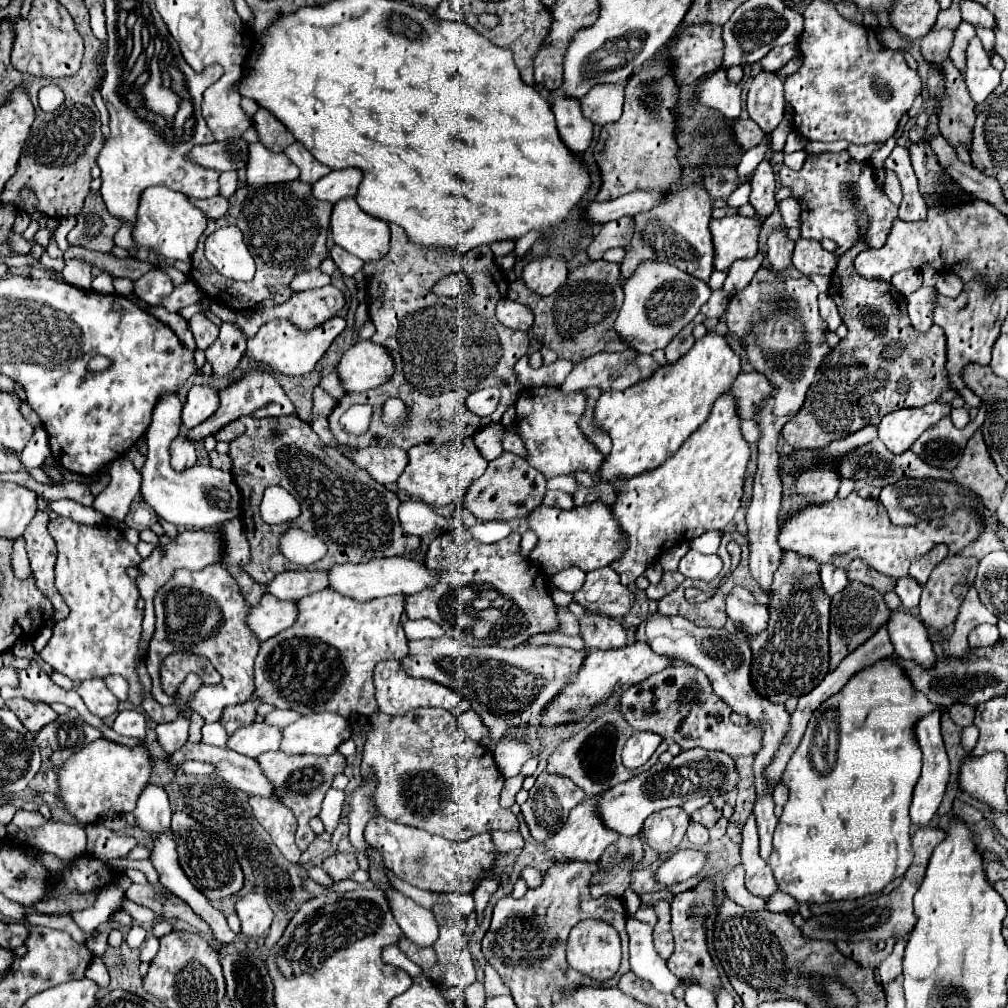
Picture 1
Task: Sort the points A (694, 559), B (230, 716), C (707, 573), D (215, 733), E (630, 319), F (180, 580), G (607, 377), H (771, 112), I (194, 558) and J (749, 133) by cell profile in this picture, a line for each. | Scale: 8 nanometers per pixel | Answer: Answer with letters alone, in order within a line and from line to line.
A C
B
D
E
F
G
H
I
J

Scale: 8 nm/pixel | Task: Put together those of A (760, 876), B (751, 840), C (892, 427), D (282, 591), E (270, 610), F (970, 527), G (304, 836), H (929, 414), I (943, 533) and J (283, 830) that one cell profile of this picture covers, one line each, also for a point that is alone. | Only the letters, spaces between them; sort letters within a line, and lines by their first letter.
A B
C H
D
E
F I
G
J

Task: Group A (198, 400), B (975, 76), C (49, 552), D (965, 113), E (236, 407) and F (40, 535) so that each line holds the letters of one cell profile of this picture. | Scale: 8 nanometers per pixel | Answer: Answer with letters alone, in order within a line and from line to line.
A
B
C F
D
E

